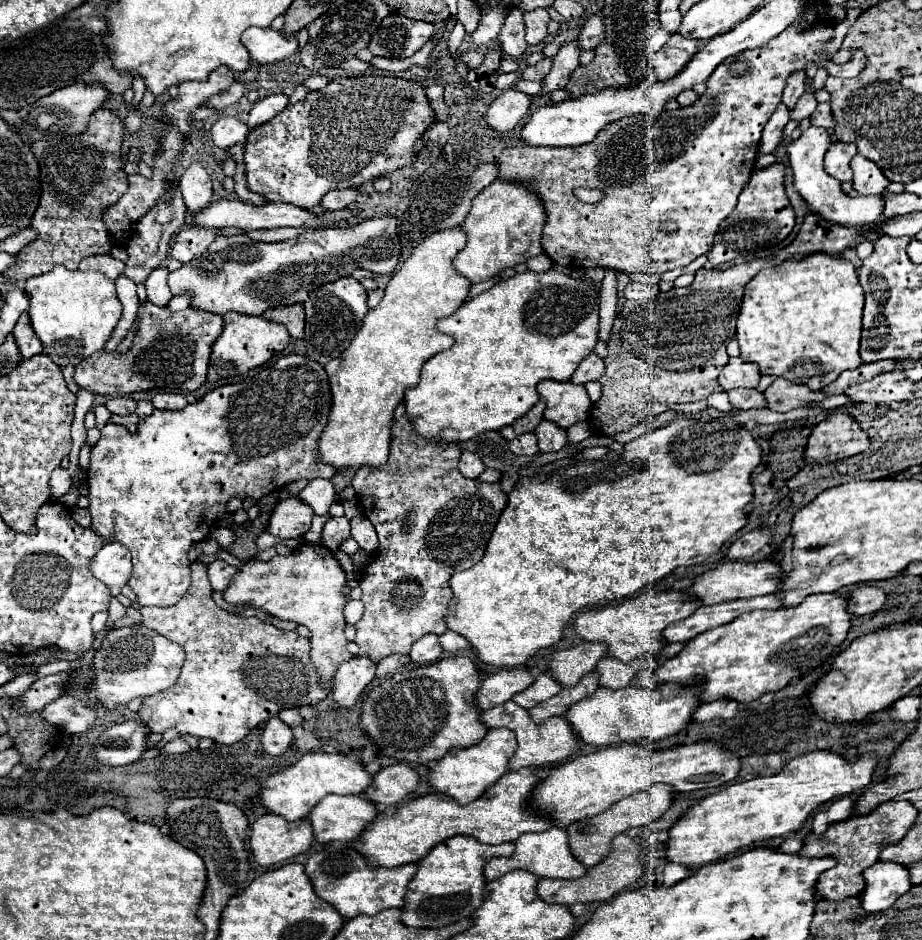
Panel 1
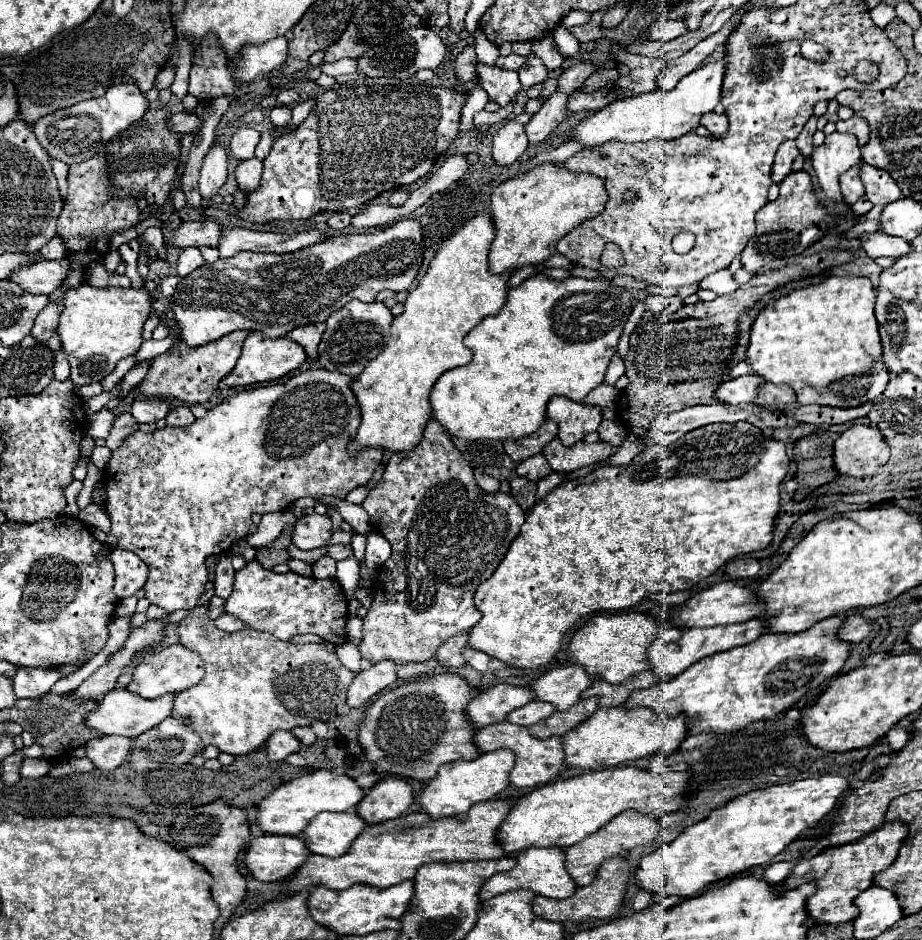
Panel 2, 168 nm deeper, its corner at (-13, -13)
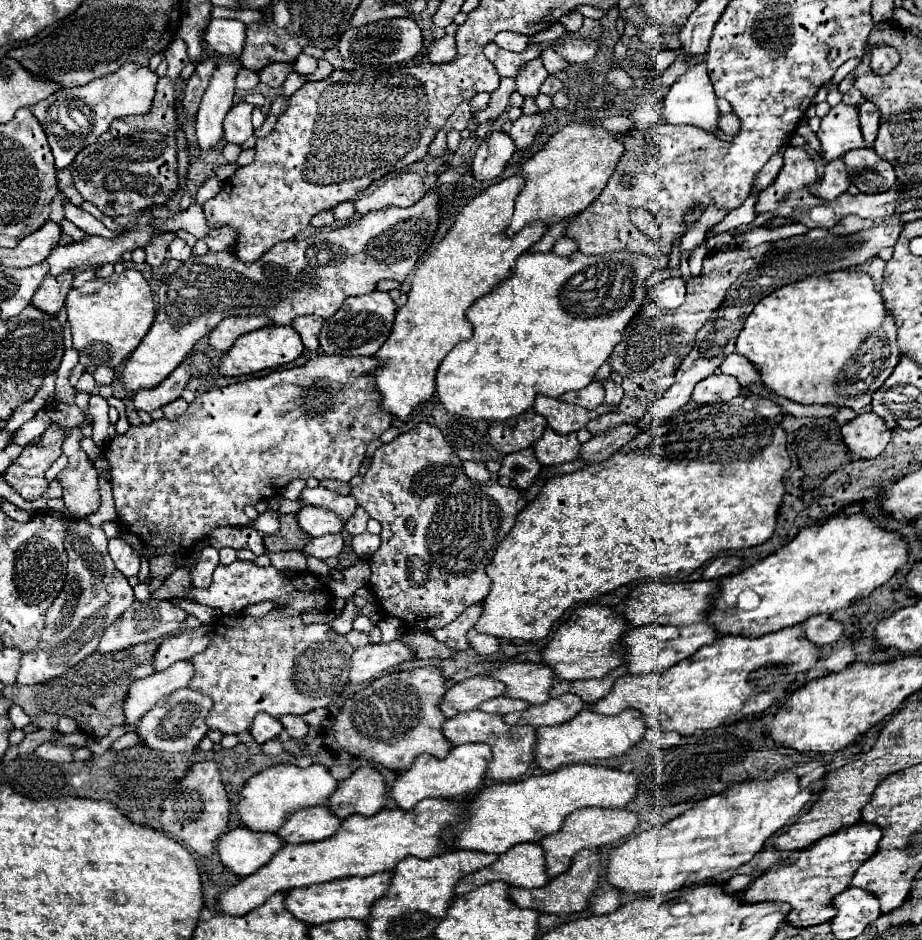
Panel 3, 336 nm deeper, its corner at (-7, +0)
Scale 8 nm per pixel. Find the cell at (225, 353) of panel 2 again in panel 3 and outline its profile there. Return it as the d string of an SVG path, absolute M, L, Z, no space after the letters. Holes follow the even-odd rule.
M230 316L230 318L224 318L210 332L208 346L210 346L210 350L224 354L232 348L234 340L240 334L246 334L246 332L252 332L252 330L258 330L264 326L268 326L268 320L264 316Z

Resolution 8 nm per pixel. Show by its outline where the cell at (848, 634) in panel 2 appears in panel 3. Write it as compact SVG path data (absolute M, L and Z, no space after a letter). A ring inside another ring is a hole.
M810 616L804 622L806 638L814 644L830 644L836 642L844 634L844 624L830 618L830 616Z

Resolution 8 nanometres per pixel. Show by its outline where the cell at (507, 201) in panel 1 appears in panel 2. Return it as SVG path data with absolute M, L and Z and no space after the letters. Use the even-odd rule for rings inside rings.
M542 163L536 169L516 175L514 179L498 185L492 193L492 203L490 203L492 221L496 225L496 239L490 247L490 271L500 275L506 271L514 271L526 265L538 265L546 261L550 255L554 255L556 243L576 225L600 215L606 201L608 201L608 193L600 177L588 173L574 173L566 169L564 163Z

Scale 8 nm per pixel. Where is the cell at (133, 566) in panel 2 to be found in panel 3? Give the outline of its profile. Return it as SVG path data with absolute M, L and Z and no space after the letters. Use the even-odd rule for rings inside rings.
M112 538L108 542L108 552L110 552L116 568L126 578L138 576L138 572L140 572L140 556L128 542L124 542L122 538Z

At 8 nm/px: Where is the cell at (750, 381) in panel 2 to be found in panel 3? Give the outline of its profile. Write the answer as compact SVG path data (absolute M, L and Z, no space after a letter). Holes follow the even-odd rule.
M712 374L704 380L700 380L692 392L692 400L696 402L730 402L734 396L738 396L742 390L740 382L734 376L726 374Z

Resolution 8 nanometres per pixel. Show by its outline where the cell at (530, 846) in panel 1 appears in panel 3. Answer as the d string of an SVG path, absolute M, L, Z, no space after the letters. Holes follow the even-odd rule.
M520 842L512 846L508 852L500 854L492 866L464 876L456 884L456 894L472 892L474 888L494 880L518 888L540 888L550 882L542 846L538 842Z

